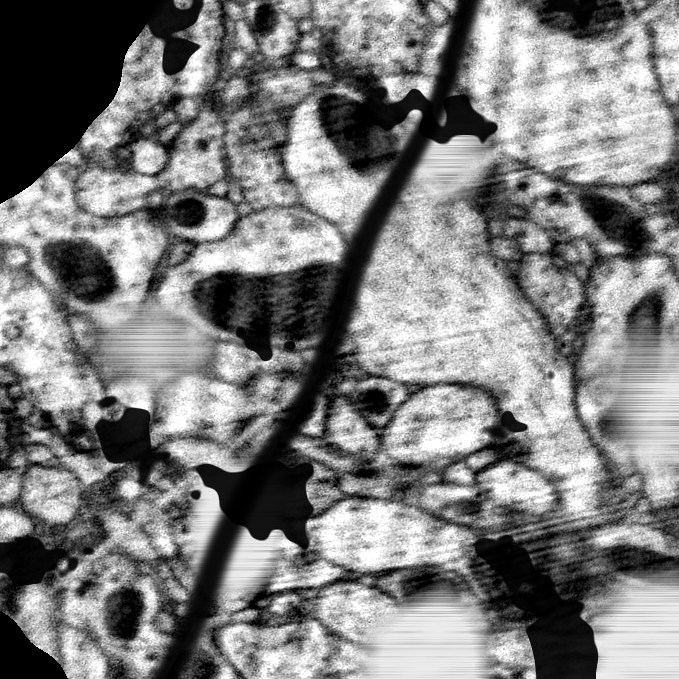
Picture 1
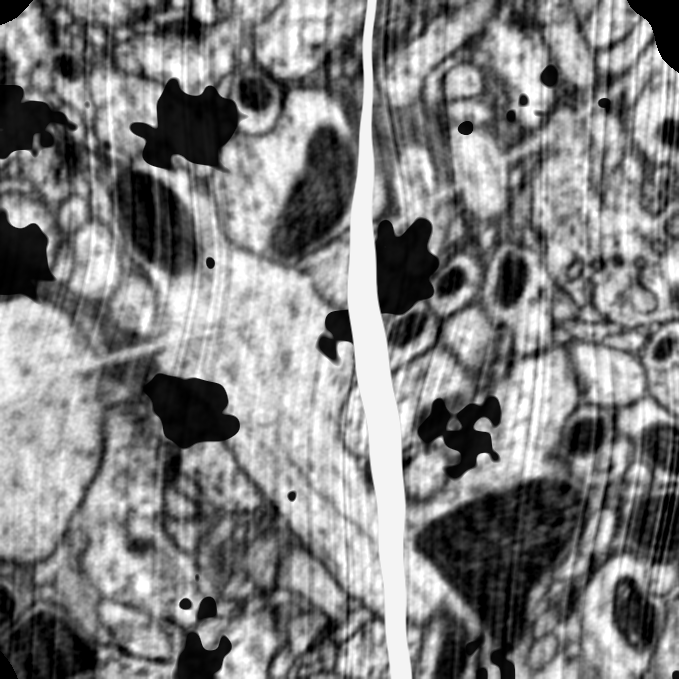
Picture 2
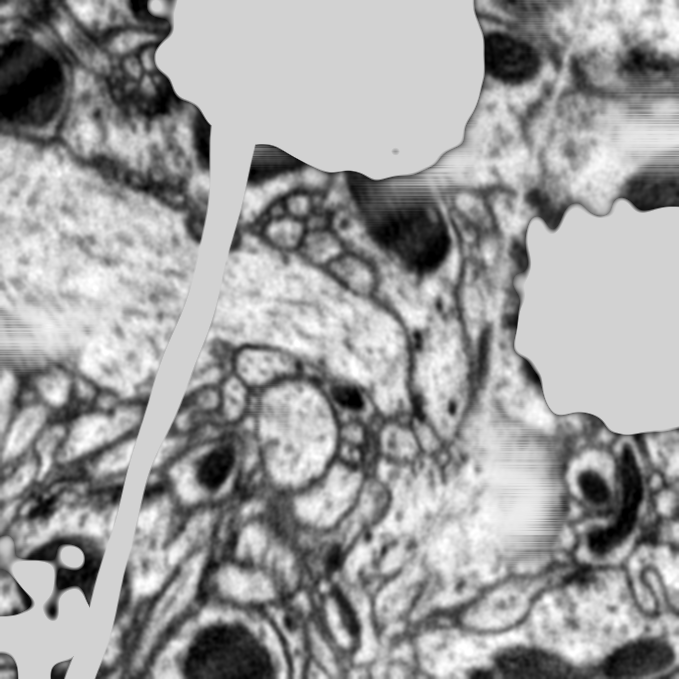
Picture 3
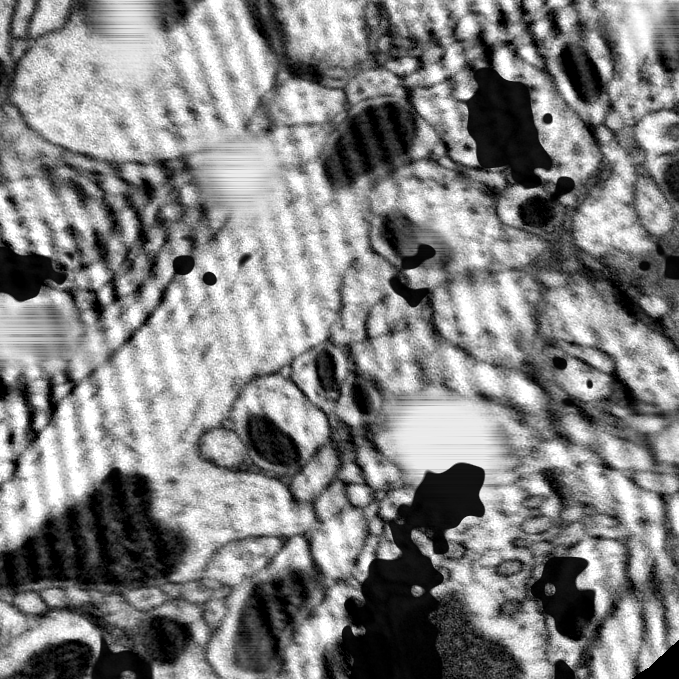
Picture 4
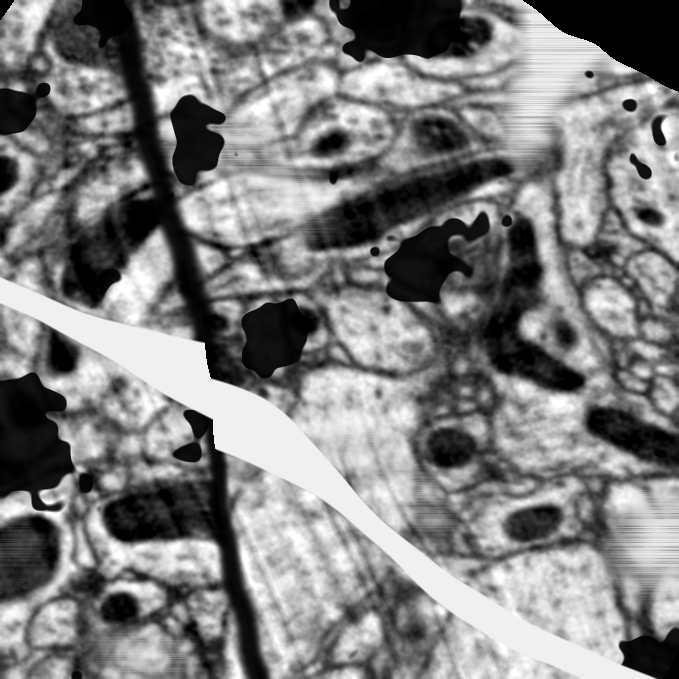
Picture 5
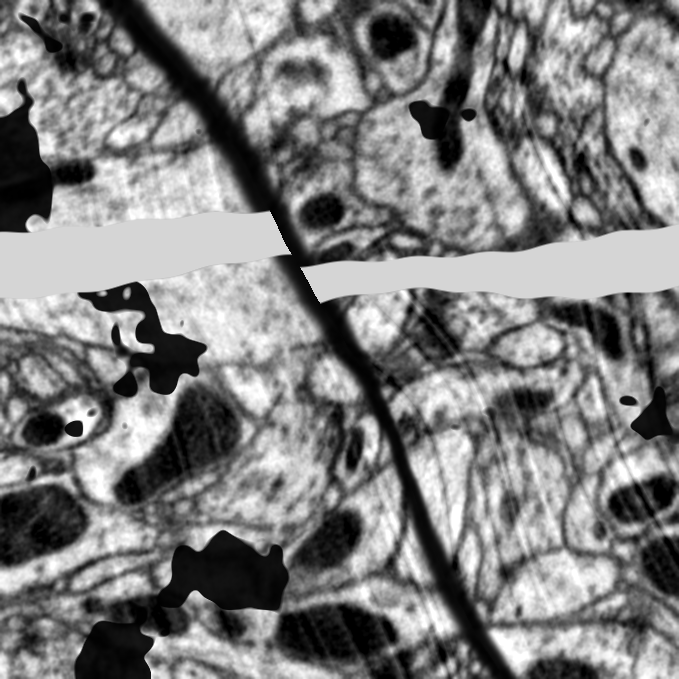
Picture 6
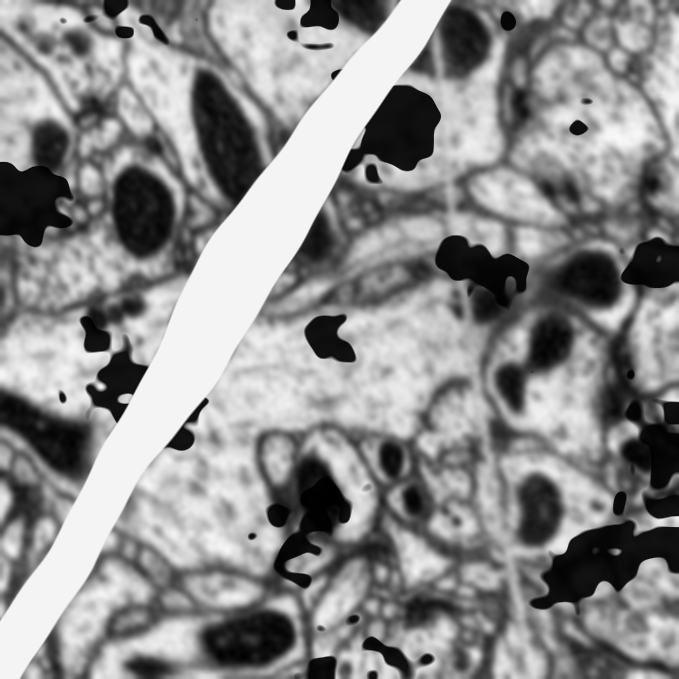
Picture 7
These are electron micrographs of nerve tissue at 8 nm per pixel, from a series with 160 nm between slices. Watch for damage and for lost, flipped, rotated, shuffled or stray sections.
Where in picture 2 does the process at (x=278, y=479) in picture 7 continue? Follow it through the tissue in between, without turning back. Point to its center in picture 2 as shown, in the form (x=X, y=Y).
(x=424, y=471)

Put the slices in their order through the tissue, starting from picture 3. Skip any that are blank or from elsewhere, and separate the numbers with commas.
3, 7, 4, 2, 1, 5, 6

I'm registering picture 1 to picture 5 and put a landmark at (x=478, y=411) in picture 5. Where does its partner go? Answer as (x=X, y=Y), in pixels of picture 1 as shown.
(x=565, y=324)

